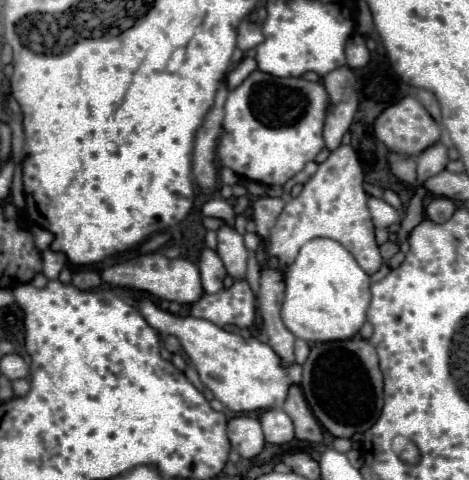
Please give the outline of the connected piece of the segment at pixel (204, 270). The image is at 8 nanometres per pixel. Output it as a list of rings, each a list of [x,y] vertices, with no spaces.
[[[204,248],[204,250],[200,252],[198,268],[200,268],[204,292],[208,292],[208,294],[218,292],[218,290],[222,288],[222,282],[224,282],[224,276],[226,276],[226,268],[224,268],[220,256],[218,256],[214,250]]]

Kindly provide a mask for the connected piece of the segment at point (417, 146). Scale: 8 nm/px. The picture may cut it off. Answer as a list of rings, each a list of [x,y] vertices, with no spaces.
[[[412,96],[402,98],[398,104],[386,108],[378,120],[374,122],[374,132],[376,138],[386,144],[388,150],[396,152],[396,154],[404,154],[404,156],[418,156],[420,152],[424,152],[428,146],[436,144],[440,140],[440,126],[436,132],[436,122],[434,118],[426,112],[426,108]]]

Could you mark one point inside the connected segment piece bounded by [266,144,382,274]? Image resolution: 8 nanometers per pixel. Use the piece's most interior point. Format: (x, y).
(332, 204)

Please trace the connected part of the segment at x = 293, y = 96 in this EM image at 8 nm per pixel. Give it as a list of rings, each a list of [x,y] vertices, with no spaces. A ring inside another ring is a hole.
[[[256,70],[226,100],[224,140],[218,140],[218,156],[226,168],[244,180],[284,186],[324,148],[322,126],[326,110],[328,92],[320,82],[276,78]]]

